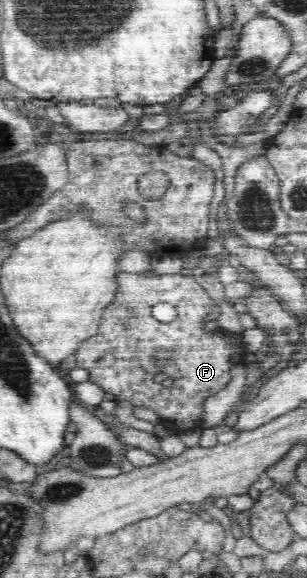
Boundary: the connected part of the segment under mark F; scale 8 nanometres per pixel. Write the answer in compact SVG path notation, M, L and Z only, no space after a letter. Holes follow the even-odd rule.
M120 272L116 278L117 286L115 298L104 307L103 318L100 319L98 332L95 336L83 341L74 352L75 366L84 368L89 372L89 381L101 387L105 392L113 394L120 401L129 402L137 408L145 408L159 414L167 428L175 432L197 428L197 422L203 414L203 404L208 396L219 392L230 381L230 370L235 365L245 365L243 362L243 351L246 352L245 342L243 344L231 344L231 336L215 336L211 332L205 332L201 328L203 318L209 316L213 300L195 277L182 276L179 274L156 274L145 272L142 274L128 274ZM168 302L177 307L177 318L169 324L159 322L151 316L153 304ZM161 350L173 350L171 358L171 378L175 380L175 386L163 388L159 382L155 382L155 374L161 372L159 366L155 366L155 354Z

